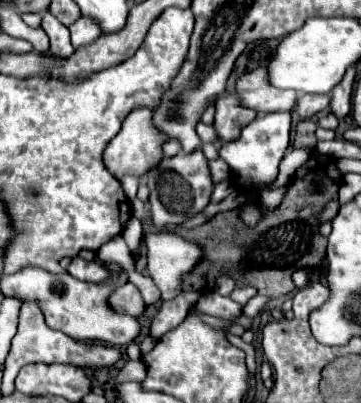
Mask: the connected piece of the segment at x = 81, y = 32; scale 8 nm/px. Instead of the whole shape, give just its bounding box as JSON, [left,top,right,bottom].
[69,16,101,50]

